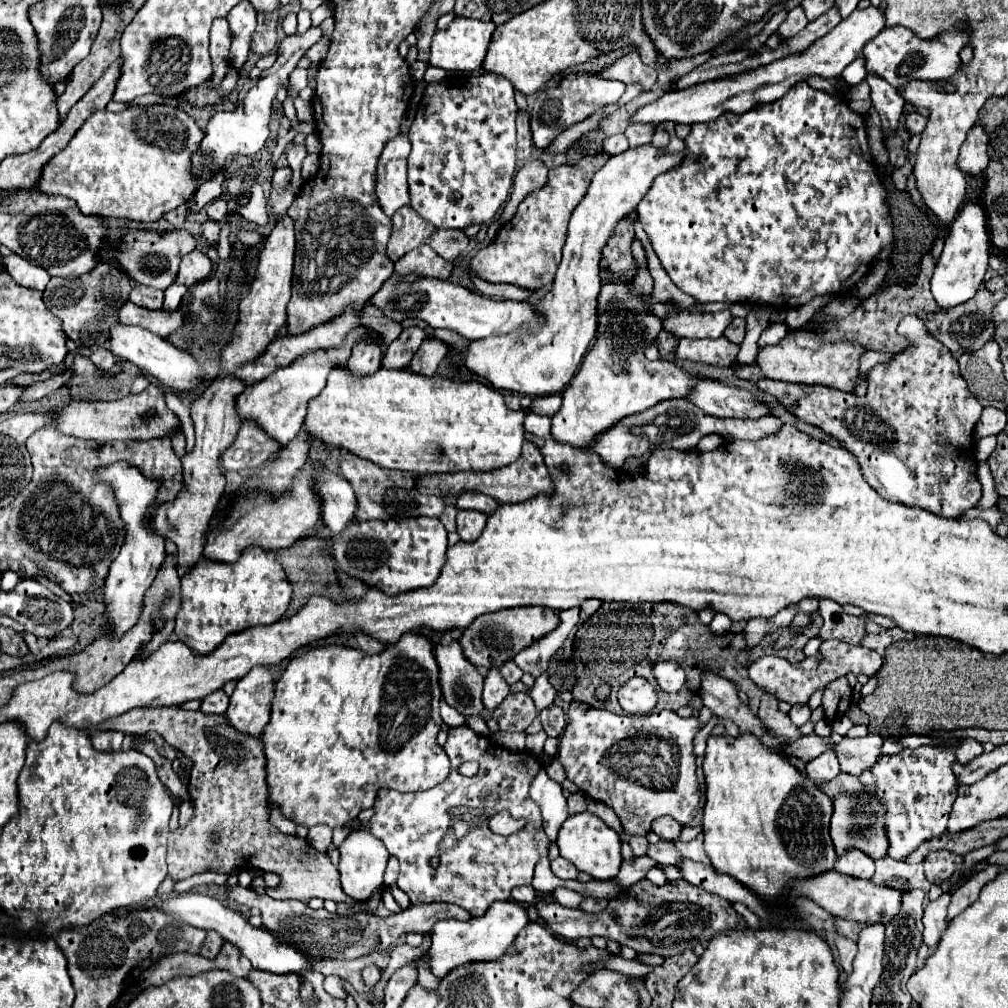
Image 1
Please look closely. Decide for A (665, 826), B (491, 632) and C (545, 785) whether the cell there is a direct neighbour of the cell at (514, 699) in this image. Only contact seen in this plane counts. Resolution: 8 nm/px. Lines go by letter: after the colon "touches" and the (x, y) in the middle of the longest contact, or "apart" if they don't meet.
A: apart
B: apart
C: apart

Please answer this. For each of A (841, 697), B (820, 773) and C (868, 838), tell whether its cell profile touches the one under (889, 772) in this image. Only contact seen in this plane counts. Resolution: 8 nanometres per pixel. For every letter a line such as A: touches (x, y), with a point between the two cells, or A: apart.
A: apart
B: apart
C: touches (883, 819)

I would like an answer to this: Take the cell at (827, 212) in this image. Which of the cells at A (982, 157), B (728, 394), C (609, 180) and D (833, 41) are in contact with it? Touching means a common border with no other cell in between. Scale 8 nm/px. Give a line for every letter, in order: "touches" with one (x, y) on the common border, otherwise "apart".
A: apart
B: apart
C: touches (661, 173)
D: touches (750, 108)

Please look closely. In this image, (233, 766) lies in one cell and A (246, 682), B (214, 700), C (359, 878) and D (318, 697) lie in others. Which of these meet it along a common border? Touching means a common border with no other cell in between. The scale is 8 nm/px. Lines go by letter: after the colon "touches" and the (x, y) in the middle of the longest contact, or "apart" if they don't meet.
A: touches (238, 729)
B: touches (211, 712)
C: touches (341, 885)
D: touches (265, 770)

